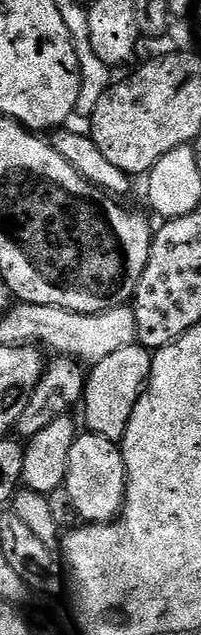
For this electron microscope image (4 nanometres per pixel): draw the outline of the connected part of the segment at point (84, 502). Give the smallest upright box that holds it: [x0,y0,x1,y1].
[64,433,126,523]

